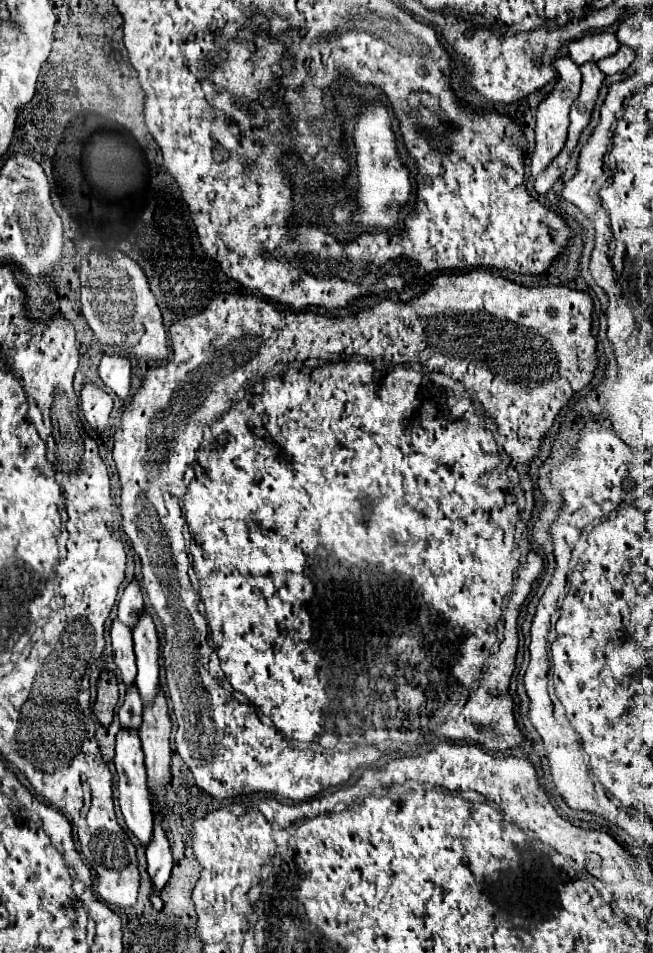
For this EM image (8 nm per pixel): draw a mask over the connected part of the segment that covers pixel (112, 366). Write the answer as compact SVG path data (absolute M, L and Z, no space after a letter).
M104 356L98 374L106 388L110 388L124 404L132 400L130 396L130 360L126 356Z

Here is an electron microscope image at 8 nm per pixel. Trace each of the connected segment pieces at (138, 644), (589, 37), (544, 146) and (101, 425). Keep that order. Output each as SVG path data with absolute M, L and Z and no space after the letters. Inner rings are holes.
M146 612L140 616L132 632L138 662L136 688L144 700L144 706L148 706L158 694L158 634L152 618Z
M602 32L602 34L586 34L580 40L574 40L568 50L570 58L582 66L586 62L598 62L606 56L612 56L620 48L620 42L616 40L614 34Z
M566 56L566 58L558 58L554 62L556 70L558 70L558 82L552 90L552 94L538 106L538 114L536 114L536 148L532 154L532 166L530 166L530 178L534 180L536 176L540 176L540 172L544 172L548 168L548 164L562 152L564 144L566 144L566 136L568 136L568 126L570 126L570 106L574 104L574 100L580 94L580 84L582 84L582 74L578 70L578 66Z
M86 384L80 392L80 408L82 414L86 418L86 422L96 430L96 432L104 432L104 428L108 426L110 420L110 412L112 412L112 398L98 386L94 384Z

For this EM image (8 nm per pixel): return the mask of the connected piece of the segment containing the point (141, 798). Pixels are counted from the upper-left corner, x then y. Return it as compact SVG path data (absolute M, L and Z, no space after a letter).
M120 730L116 736L116 774L118 774L118 802L120 810L124 814L128 830L138 838L142 846L148 846L154 832L154 810L148 800L148 788L146 788L146 776L144 776L144 754L140 748L140 738L136 730Z

